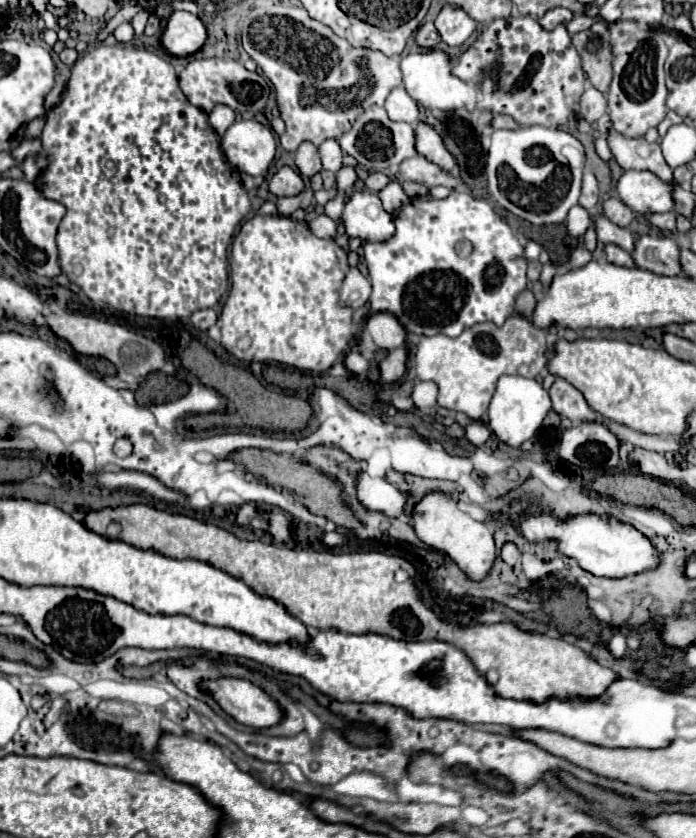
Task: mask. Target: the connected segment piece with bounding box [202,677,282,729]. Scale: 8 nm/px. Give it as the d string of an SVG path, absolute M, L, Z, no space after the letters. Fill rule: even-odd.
M222 677L204 681L202 689L206 689L220 703L220 707L242 725L262 729L272 727L282 719L278 703L246 679Z

